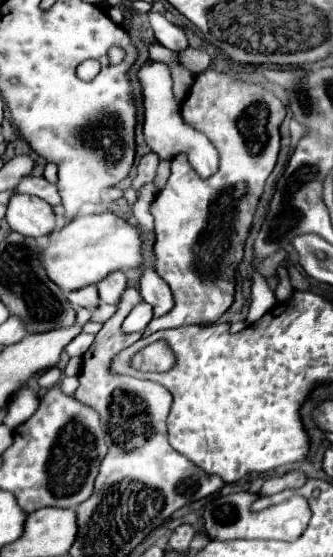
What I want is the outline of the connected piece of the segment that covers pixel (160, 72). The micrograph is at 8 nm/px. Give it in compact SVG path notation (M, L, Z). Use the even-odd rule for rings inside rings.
M145 62L137 78L141 82L141 92L143 92L143 134L145 134L145 144L159 154L159 158L171 160L177 154L187 154L189 164L195 168L195 172L203 178L209 178L217 172L219 166L219 154L213 148L213 144L205 138L205 134L197 132L189 124L183 122L179 106L173 98L171 92L171 68L165 62Z

